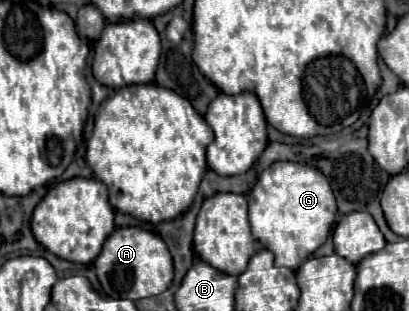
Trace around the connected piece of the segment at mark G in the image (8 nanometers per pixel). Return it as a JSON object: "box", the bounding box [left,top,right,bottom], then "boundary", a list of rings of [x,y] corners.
{"box":[249,160,337,270],"boundary":[[[277,160],[265,168],[249,192],[249,224],[253,238],[275,254],[275,264],[297,270],[329,236],[337,216],[335,194],[321,170],[301,162]]]}

